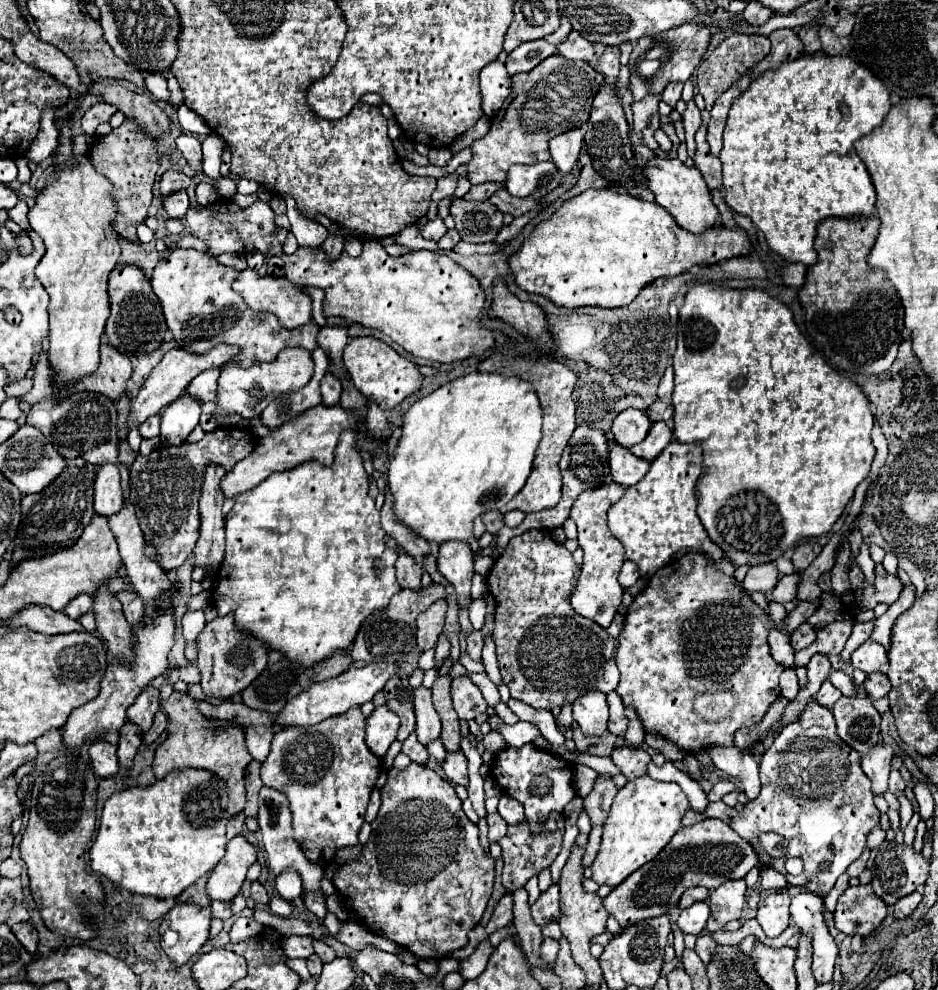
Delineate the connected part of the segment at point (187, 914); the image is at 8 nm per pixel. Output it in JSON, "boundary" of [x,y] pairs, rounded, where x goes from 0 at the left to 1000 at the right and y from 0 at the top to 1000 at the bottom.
{"boundary":[[[190,912],[171,932],[171,957],[190,977],[198,975],[222,951],[224,916]]]}

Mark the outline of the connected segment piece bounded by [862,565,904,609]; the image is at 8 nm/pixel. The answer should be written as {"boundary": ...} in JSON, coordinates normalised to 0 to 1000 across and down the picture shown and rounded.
{"boundary":[[[934,571],[934,587],[932,591],[921,591],[921,601],[919,601],[919,611],[923,615],[932,615],[934,609],[953,609],[962,597],[962,589],[957,583],[947,581],[940,571]]]}

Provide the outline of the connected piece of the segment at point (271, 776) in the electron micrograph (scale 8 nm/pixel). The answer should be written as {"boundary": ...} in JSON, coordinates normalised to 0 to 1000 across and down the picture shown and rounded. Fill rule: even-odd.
{"boundary":[[[380,714],[333,734],[301,734],[292,740],[288,763],[279,771],[279,791],[307,805],[313,849],[335,874],[345,876],[362,858],[382,852],[392,807],[407,779],[407,767],[388,748],[388,732]]]}

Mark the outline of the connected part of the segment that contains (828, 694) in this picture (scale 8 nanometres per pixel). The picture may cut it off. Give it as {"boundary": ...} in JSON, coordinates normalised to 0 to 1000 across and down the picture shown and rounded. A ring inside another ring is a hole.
{"boundary":[[[878,688],[878,692],[874,694],[874,698],[868,702],[868,706],[870,706],[874,712],[878,712],[878,714],[887,714],[896,704],[898,704],[896,696],[891,696],[885,688]]]}

